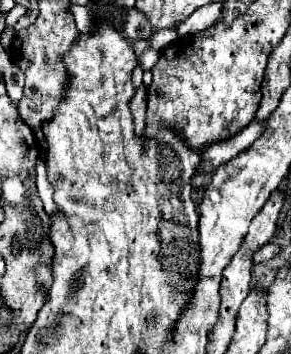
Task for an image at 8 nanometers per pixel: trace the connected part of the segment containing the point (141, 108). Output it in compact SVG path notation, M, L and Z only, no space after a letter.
M141 86L135 94L135 98L131 100L131 112L133 112L133 118L135 118L135 132L141 134L145 128L147 110L147 88Z

